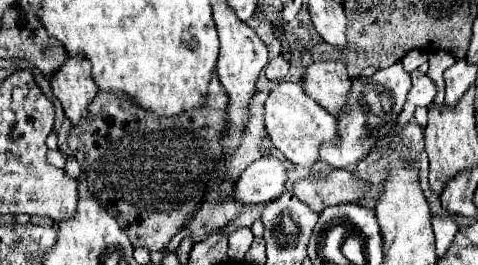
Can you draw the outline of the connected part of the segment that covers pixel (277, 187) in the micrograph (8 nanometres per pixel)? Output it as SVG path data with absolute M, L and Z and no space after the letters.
M276 156L252 162L236 182L234 198L242 204L268 204L284 192L288 170Z

